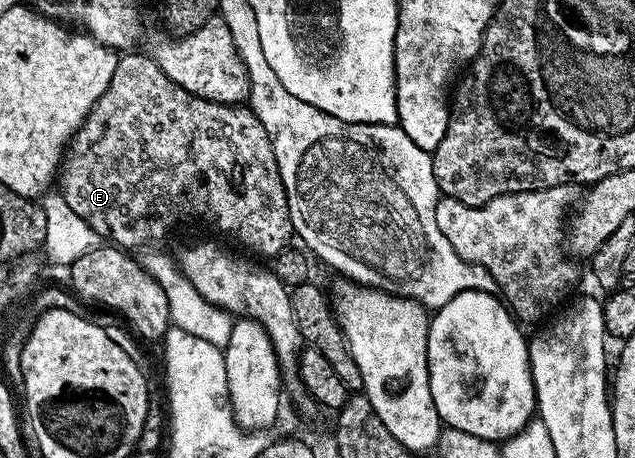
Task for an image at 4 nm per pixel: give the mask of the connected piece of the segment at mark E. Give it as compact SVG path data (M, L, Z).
M130 50L119 55L116 74L112 74L112 82L108 82L108 90L100 96L96 106L92 108L86 121L83 122L80 130L68 145L68 151L64 156L64 167L60 172L60 191L62 197L96 230L96 234L102 236L103 241L117 246L123 250L146 250L151 246L158 246L162 239L173 230L177 224L182 224L185 220L198 220L203 216L214 228L219 228L222 232L227 232L234 240L239 240L250 252L259 252L266 258L273 258L280 254L280 250L291 247L292 237L295 235L292 226L292 218L288 210L288 198L284 190L284 182L278 177L278 163L276 154L272 150L272 142L268 138L268 130L256 118L256 114L246 106L235 106L233 104L217 104L211 100L200 98L184 86L176 86L160 66L152 62L149 55L141 56L138 50Z

